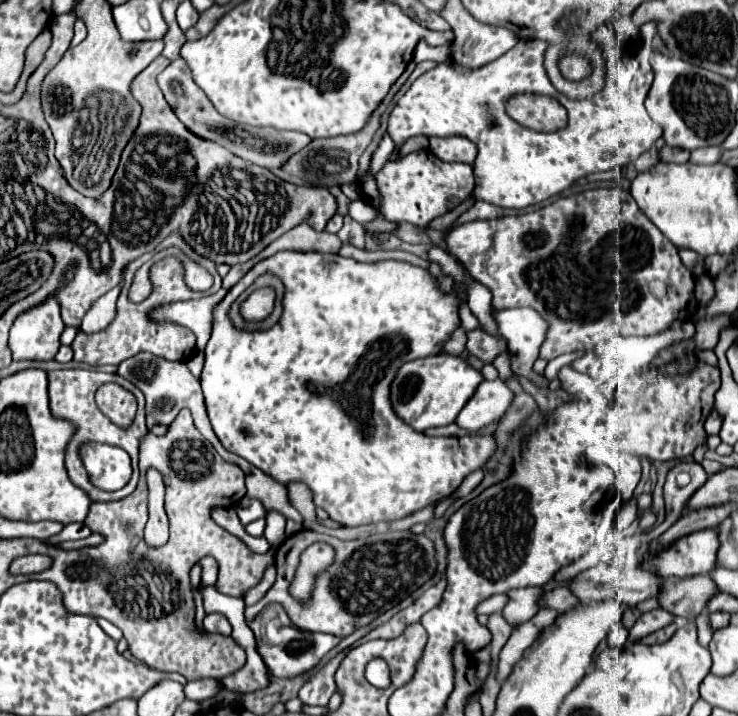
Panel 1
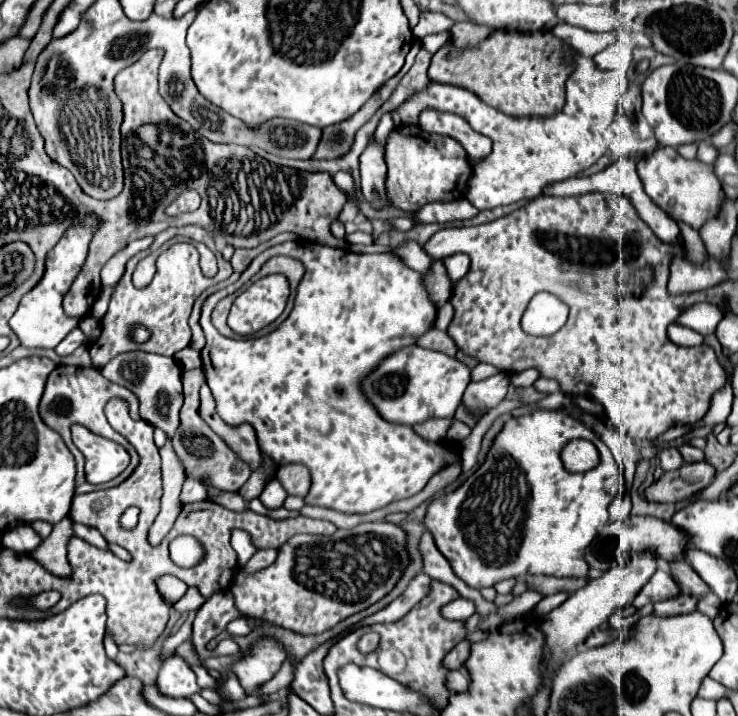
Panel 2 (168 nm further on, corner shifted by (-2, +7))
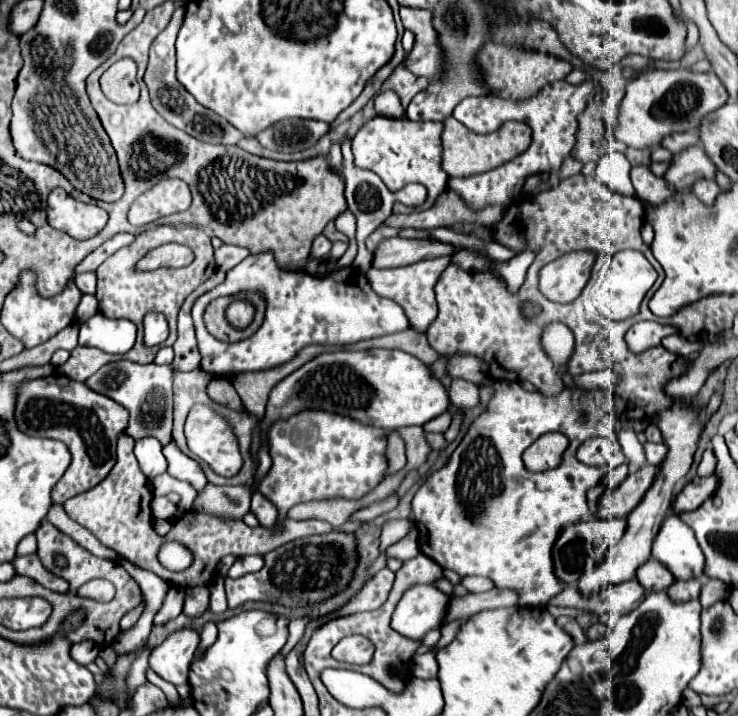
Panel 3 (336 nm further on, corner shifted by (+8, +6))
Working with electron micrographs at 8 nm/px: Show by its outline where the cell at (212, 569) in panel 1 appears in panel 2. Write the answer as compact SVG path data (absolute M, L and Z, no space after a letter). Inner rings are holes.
M188 588L188 592L174 604L174 608L178 612L190 612L190 610L198 610L200 604L204 602L206 598L200 594L198 588Z

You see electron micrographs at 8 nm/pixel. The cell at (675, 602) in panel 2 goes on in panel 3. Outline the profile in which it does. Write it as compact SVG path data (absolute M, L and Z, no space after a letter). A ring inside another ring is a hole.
M676 579L670 587L668 587L668 595L672 597L672 601L690 601L690 599L698 599L700 595L700 579L690 579L690 581L680 581Z

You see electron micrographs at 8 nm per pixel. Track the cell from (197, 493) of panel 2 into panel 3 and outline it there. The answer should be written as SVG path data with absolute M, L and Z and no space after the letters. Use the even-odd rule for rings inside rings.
M144 437L142 441L138 441L134 447L134 455L138 459L142 473L148 479L166 473L166 459L162 457L162 445L154 437Z

